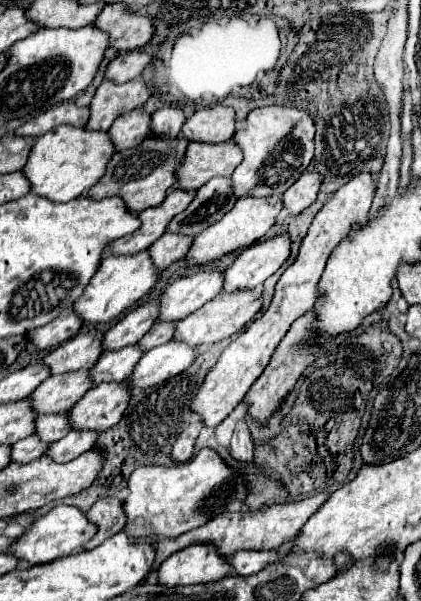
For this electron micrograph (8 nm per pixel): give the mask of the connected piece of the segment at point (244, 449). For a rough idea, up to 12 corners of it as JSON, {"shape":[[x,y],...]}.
{"shape":[[244,419],[238,421],[230,453],[240,463],[252,463],[254,445]]}

